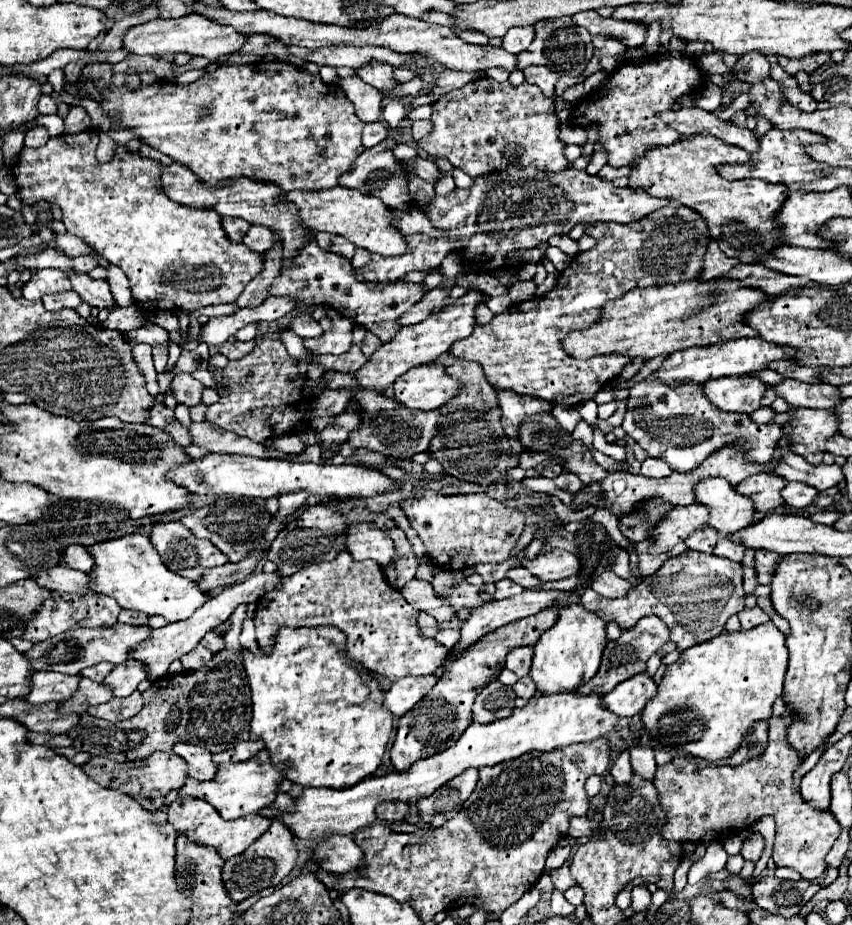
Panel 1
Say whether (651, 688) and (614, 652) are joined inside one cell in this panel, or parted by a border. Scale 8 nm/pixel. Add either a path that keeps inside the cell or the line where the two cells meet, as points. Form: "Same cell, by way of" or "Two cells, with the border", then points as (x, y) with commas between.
Two cells, with the border (602, 696), (613, 692), (613, 689), (616, 689), (617, 685), (620, 685), (623, 681), (645, 672)

